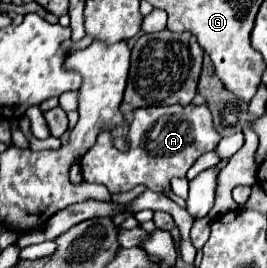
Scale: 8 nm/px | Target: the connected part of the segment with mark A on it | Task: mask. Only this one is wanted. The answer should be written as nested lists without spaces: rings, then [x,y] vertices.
[[[169,105],[169,107],[141,107],[133,111],[131,121],[131,149],[119,151],[113,146],[109,132],[101,132],[95,145],[81,157],[83,179],[87,183],[103,183],[113,195],[129,191],[137,185],[147,185],[163,195],[171,191],[173,177],[185,177],[187,169],[199,155],[213,151],[219,143],[219,133],[213,129],[207,105]]]

